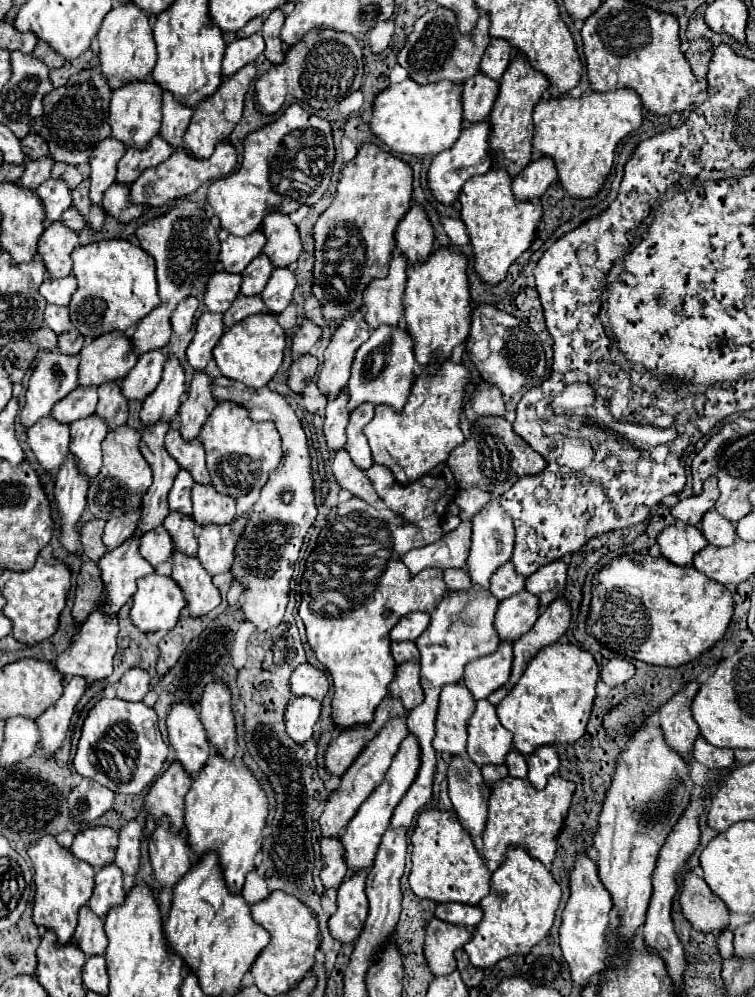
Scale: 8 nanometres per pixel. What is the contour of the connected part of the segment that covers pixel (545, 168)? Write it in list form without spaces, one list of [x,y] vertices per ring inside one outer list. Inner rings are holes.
[[[549,158],[531,162],[517,178],[513,178],[515,200],[537,200],[557,180],[557,170]]]

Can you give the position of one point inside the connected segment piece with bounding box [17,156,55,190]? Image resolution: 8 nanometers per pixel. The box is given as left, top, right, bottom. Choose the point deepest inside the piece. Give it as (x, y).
(37, 171)

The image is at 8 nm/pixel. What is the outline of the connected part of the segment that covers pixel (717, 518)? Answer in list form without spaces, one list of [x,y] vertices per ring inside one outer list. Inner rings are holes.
[[[709,510],[701,520],[701,532],[711,546],[731,546],[735,542],[735,526],[715,510]]]

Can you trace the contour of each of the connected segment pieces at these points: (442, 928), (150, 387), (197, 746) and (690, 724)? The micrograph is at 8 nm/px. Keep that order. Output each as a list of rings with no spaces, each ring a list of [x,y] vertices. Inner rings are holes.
[[[431,918],[425,926],[425,960],[435,976],[445,976],[455,970],[455,950],[471,938],[465,926],[455,926],[439,918]]]
[[[161,350],[143,354],[129,370],[129,374],[121,380],[123,396],[127,400],[145,400],[147,394],[151,394],[159,384],[159,378],[163,374],[163,362],[165,354]]]
[[[189,702],[171,706],[167,718],[167,742],[175,750],[175,762],[179,762],[189,776],[195,776],[205,766],[211,746],[201,726],[197,706],[191,706]]]
[[[687,682],[683,688],[673,694],[661,708],[661,728],[665,740],[671,748],[675,748],[685,760],[691,760],[693,742],[699,736],[699,728],[691,716],[691,702],[699,690],[699,682]]]

